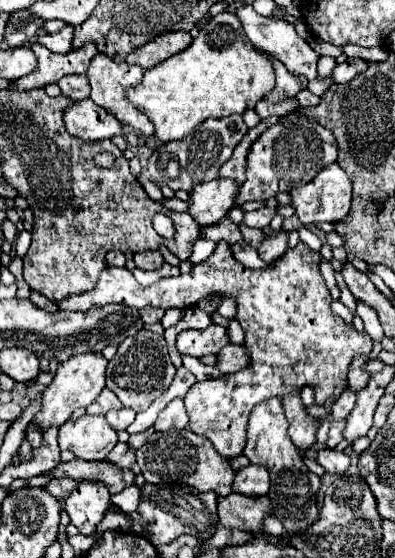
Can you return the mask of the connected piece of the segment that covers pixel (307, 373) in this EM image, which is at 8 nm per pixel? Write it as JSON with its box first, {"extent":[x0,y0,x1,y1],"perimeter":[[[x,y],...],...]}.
{"extent":[58,240,372,458],"perimeter":[[[222,240],[216,244],[214,252],[204,262],[192,266],[190,274],[180,274],[176,278],[162,278],[150,288],[140,286],[130,270],[106,266],[102,270],[100,280],[94,286],[94,290],[78,294],[78,296],[70,296],[70,300],[62,300],[62,304],[58,304],[58,308],[60,310],[90,310],[92,306],[104,306],[108,302],[122,302],[122,304],[126,304],[130,308],[138,308],[138,310],[146,308],[146,306],[168,310],[168,308],[196,306],[202,298],[208,298],[214,294],[220,294],[222,298],[234,298],[236,300],[236,316],[234,318],[240,322],[240,326],[244,330],[244,346],[248,350],[250,364],[248,364],[248,368],[244,368],[240,372],[224,374],[220,378],[210,378],[204,382],[196,382],[190,388],[190,392],[184,398],[188,418],[190,418],[188,428],[194,434],[208,438],[220,456],[234,458],[234,456],[242,454],[242,450],[246,446],[248,416],[250,416],[252,408],[256,404],[276,396],[282,400],[282,406],[286,410],[286,420],[290,424],[288,436],[292,438],[292,442],[296,444],[298,450],[308,450],[316,444],[316,430],[318,430],[320,422],[312,420],[306,414],[306,406],[300,400],[300,390],[304,386],[312,386],[316,392],[316,404],[322,406],[330,396],[340,396],[344,392],[346,372],[348,372],[352,358],[358,354],[372,352],[372,340],[366,334],[358,334],[340,316],[336,316],[332,312],[332,308],[330,308],[332,298],[330,298],[330,292],[328,292],[324,278],[320,274],[320,262],[322,262],[320,252],[314,252],[304,242],[298,242],[296,248],[290,248],[272,266],[262,268],[262,270],[252,270],[252,268],[246,268],[244,264],[240,264],[232,254],[230,244]]]}

